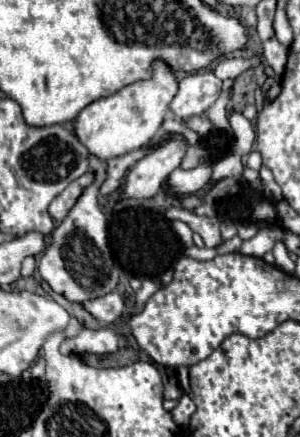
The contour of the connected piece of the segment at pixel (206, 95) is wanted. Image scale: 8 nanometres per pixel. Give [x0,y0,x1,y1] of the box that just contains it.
[171,70,221,120]

